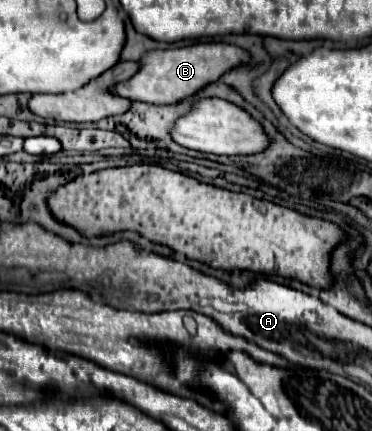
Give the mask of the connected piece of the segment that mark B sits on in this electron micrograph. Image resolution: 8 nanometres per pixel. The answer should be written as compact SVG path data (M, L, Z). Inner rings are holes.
M196 43L180 49L158 49L146 51L140 59L140 69L130 79L116 83L110 87L112 95L126 97L130 101L144 101L144 103L176 103L184 97L196 93L204 85L216 81L226 69L232 69L240 63L246 63L250 55L234 45L226 43ZM228 55L228 63L226 63Z

